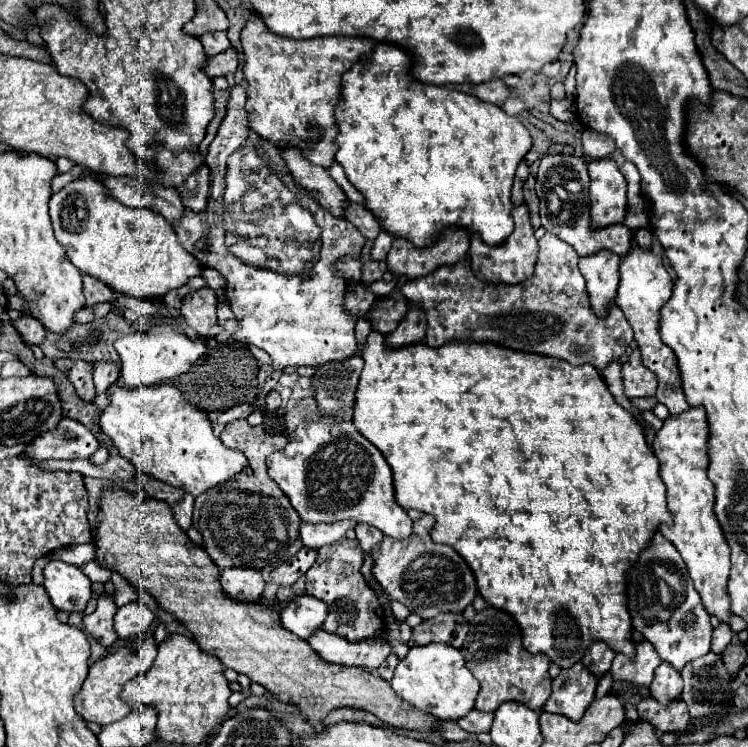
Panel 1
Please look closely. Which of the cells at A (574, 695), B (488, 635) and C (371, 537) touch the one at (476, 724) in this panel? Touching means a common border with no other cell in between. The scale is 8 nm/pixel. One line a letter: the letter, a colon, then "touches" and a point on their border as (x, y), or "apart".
A: apart
B: touches (483, 711)
C: apart

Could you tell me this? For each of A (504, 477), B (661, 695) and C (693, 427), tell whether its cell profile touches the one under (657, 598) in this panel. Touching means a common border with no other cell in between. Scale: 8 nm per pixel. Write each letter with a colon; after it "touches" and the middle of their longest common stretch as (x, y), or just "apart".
A: touches (628, 578)
B: touches (670, 665)
C: touches (686, 570)

